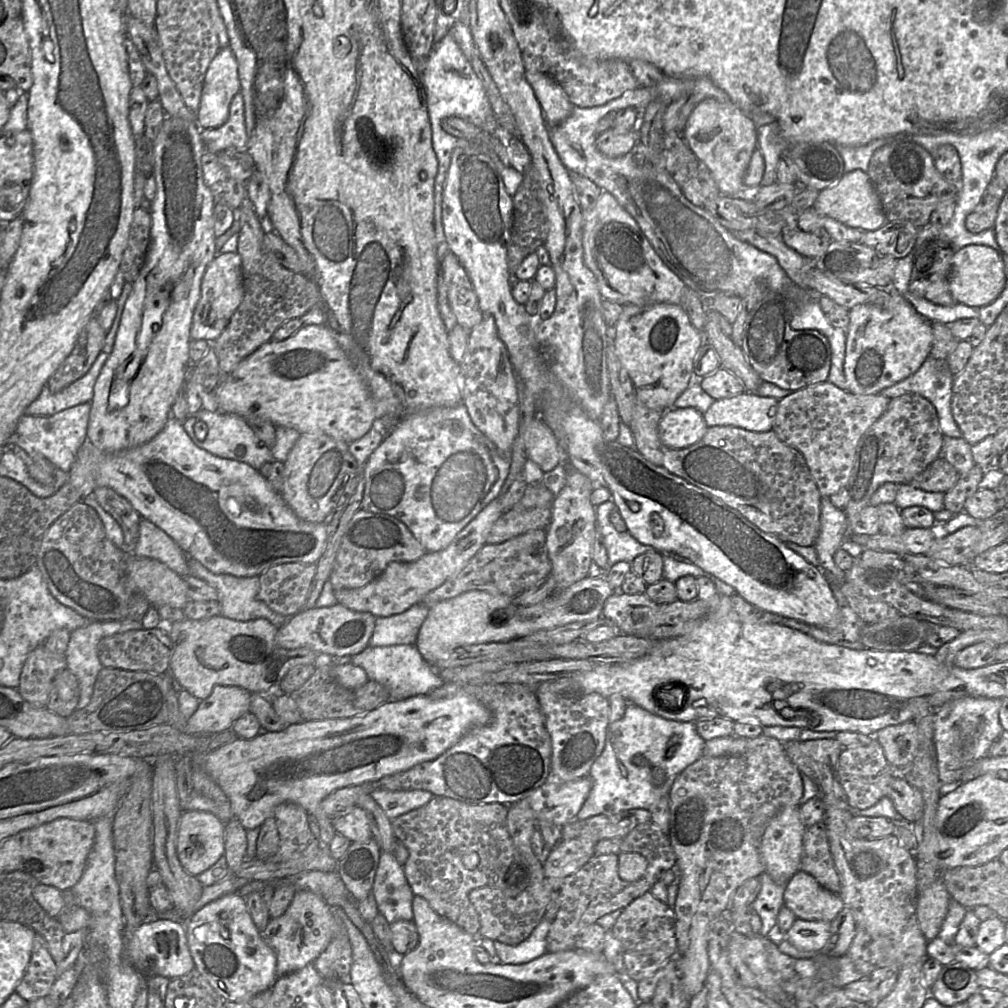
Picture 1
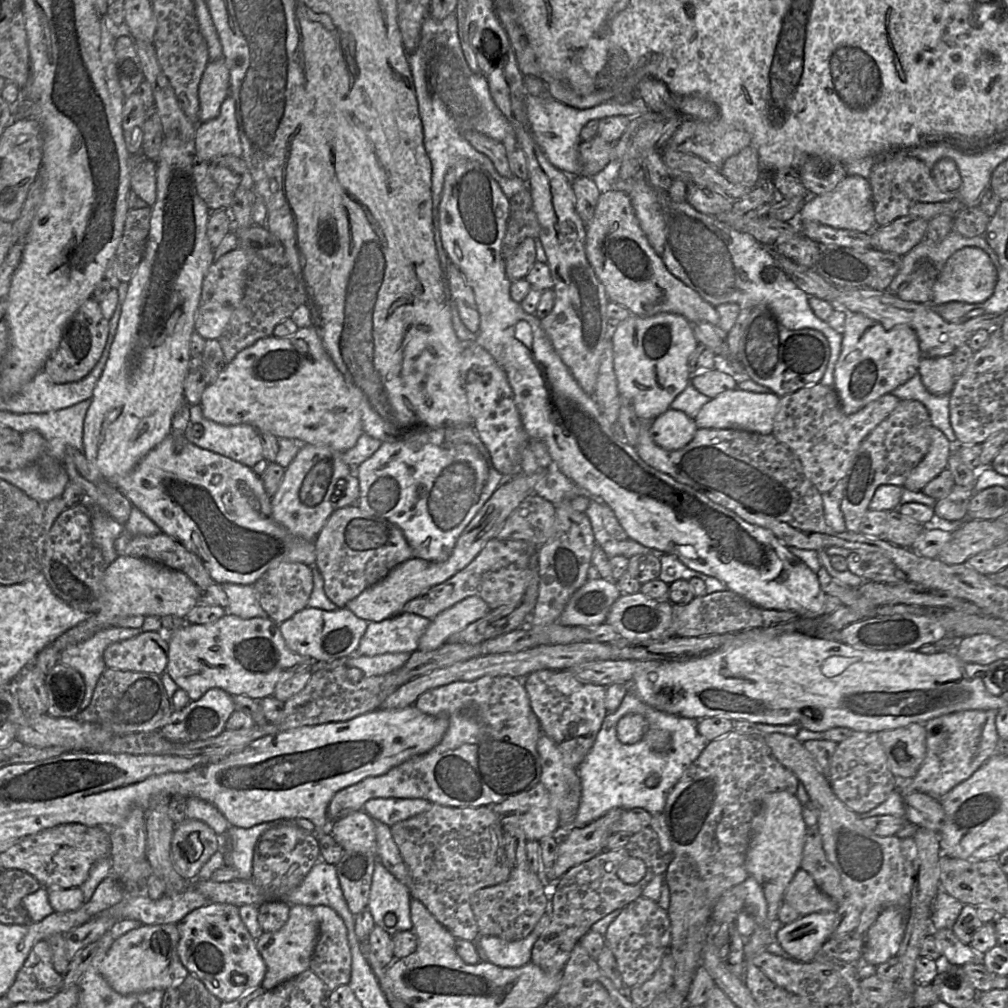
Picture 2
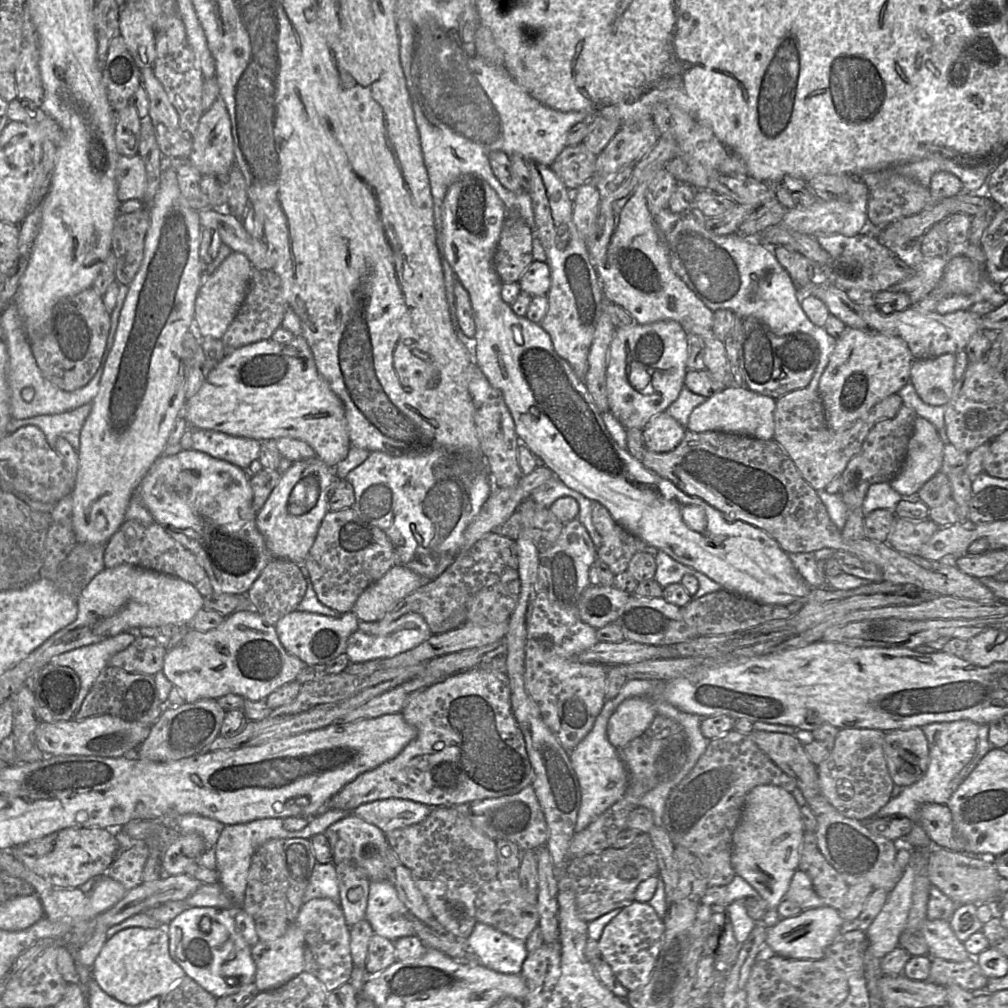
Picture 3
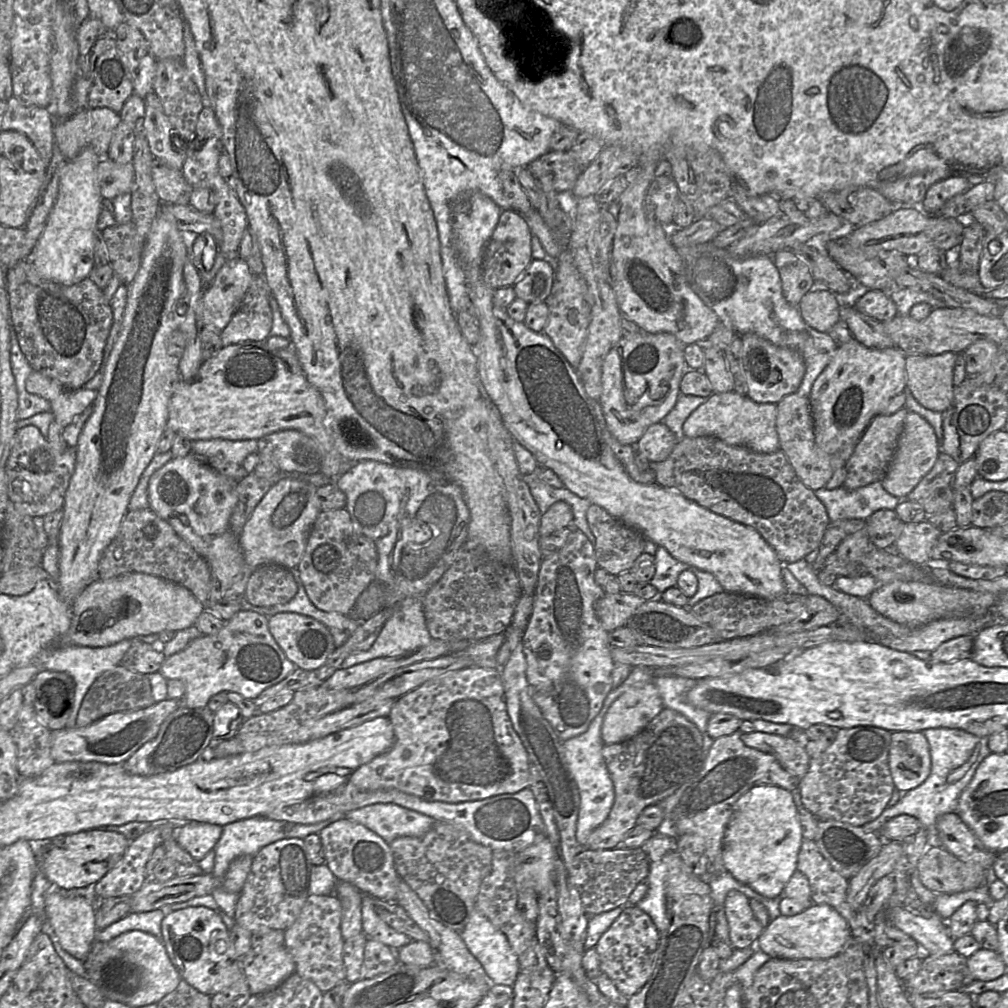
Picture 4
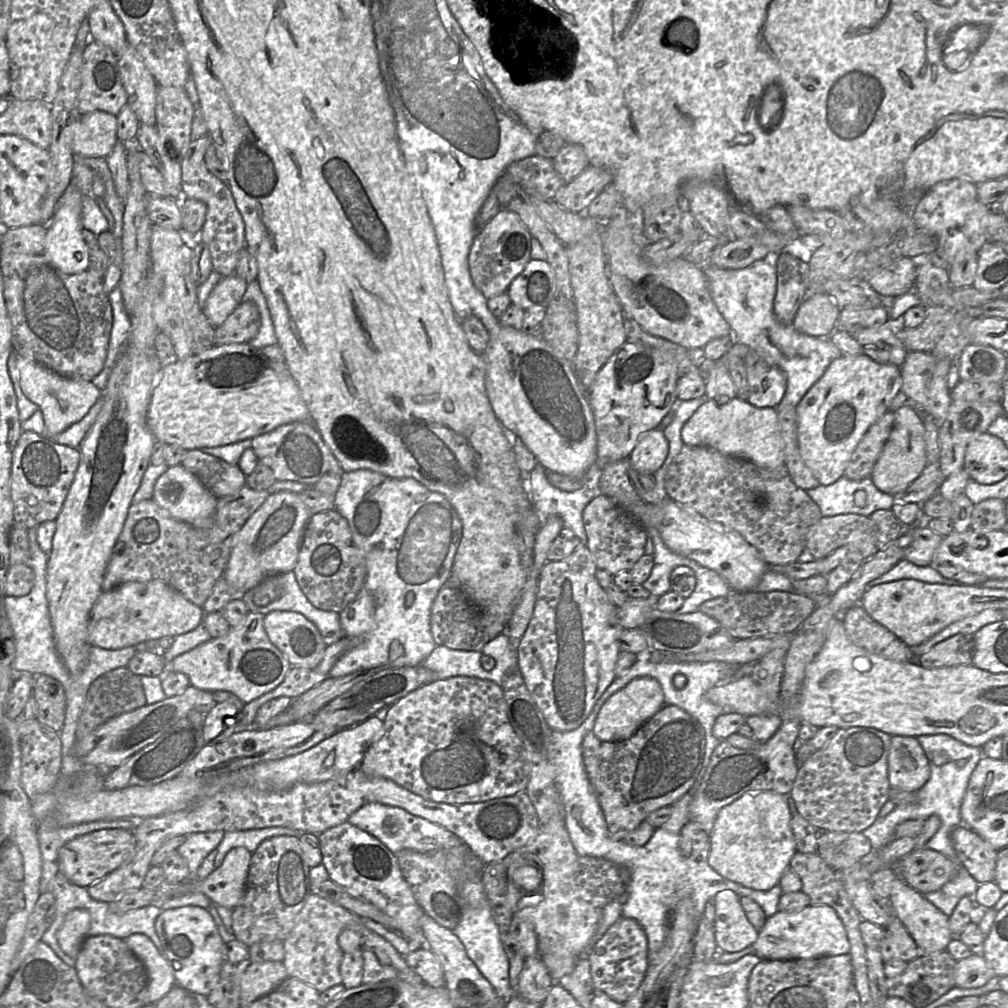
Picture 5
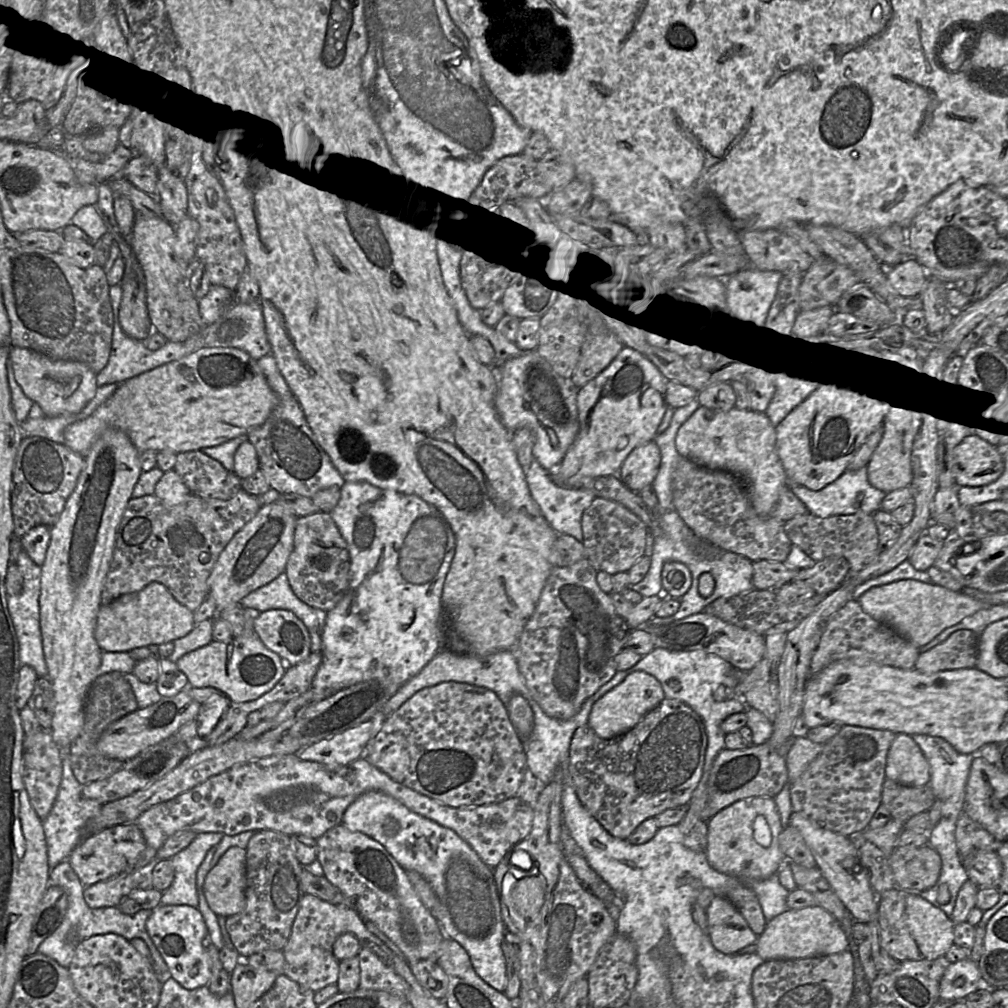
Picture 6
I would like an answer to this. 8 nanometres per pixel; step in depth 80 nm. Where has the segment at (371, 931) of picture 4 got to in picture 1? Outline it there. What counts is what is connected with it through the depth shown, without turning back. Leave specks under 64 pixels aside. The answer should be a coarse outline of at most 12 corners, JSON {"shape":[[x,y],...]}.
{"shape":[[381,851],[371,892],[389,924],[413,920],[415,895],[394,852]]}

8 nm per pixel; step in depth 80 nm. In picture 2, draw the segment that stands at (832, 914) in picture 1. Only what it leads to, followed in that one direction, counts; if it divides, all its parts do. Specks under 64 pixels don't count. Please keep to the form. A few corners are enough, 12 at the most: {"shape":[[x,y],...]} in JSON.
{"shape":[[799,869],[784,902],[800,916],[836,912],[839,904]]}

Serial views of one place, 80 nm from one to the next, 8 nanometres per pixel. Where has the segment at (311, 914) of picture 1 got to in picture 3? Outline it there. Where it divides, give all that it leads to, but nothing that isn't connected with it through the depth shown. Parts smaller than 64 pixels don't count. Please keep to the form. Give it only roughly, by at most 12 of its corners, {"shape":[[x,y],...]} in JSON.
{"shape":[[291,923],[252,946],[254,984],[276,989],[305,971],[305,936]]}

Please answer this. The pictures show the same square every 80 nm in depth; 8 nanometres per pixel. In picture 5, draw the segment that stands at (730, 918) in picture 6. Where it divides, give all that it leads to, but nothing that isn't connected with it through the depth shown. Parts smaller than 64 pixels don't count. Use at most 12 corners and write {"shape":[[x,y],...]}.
{"shape":[[740,896],[714,897],[718,950],[735,953],[753,945],[759,932]]}

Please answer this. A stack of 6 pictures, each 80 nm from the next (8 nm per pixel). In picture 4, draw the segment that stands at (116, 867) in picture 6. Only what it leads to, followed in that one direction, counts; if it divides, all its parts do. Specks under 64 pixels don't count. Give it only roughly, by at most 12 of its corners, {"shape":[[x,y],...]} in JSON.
{"shape":[[94,828],[45,842],[38,868],[53,886],[95,884],[130,841]]}

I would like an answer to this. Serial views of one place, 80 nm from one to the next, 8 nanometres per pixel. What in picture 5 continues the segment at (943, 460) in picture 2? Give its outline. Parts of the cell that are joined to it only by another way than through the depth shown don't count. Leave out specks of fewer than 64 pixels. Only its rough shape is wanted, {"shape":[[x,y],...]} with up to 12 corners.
{"shape":[[908,403],[871,479],[903,492],[928,465],[923,417]]}

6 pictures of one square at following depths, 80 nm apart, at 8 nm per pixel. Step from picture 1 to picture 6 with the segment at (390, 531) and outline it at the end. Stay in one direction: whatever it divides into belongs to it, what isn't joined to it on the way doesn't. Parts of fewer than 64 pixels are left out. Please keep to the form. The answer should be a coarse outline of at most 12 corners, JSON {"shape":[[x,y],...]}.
{"shape":[[330,513],[296,518],[285,572],[294,594],[327,612],[350,584]]}

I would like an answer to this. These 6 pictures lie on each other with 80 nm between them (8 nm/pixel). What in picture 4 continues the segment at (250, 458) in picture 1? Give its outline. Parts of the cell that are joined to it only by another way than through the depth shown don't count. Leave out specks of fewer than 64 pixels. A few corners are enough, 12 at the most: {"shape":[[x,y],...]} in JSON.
{"shape":[[257,440],[192,441],[197,457],[217,457],[240,465],[257,453]]}

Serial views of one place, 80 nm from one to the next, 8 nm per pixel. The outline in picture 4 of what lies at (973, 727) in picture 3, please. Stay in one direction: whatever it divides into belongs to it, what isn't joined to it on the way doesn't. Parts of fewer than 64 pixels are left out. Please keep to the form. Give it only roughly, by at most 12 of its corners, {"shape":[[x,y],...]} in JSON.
{"shape":[[956,728],[921,731],[931,771],[876,819],[879,833],[907,814],[942,847],[936,827],[991,752],[988,737]]}

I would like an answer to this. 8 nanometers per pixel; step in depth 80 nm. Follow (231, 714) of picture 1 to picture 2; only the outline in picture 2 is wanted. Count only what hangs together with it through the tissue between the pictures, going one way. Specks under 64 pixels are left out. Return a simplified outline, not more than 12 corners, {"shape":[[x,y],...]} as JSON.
{"shape":[[220,688],[173,710],[159,728],[172,742],[206,740],[236,710]]}

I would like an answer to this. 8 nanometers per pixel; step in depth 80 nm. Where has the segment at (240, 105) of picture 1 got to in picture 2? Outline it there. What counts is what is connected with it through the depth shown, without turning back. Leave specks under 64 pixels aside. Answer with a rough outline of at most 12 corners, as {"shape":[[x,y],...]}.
{"shape":[[235,101],[198,124],[193,153],[241,157]]}

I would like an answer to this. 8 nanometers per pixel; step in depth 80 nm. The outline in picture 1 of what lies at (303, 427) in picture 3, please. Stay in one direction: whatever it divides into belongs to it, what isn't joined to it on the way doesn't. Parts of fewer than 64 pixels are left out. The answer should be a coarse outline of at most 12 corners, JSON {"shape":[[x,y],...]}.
{"shape":[[327,325],[272,339],[217,410],[347,444],[376,403]]}

